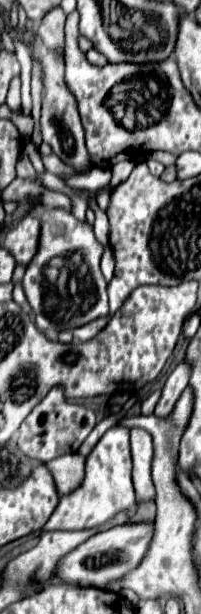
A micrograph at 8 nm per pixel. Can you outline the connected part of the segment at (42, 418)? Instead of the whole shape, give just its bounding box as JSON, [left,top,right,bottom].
[18,387,96,463]

